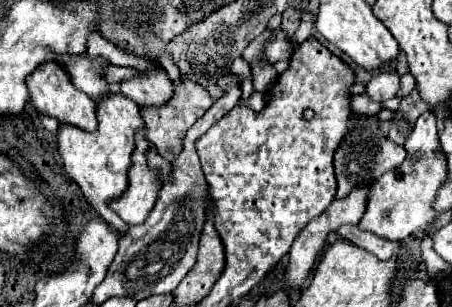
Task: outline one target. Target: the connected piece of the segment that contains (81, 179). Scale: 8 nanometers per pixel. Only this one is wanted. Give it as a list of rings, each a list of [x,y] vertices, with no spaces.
[[[112,92],[108,98],[104,98],[104,102],[96,102],[96,114],[96,132],[84,132],[80,128],[74,128],[72,124],[60,124],[58,152],[64,160],[66,172],[76,180],[84,198],[94,206],[94,210],[116,230],[126,232],[128,226],[114,214],[108,204],[128,188],[128,166],[134,152],[134,136],[144,126],[140,118],[140,108],[128,96]]]

